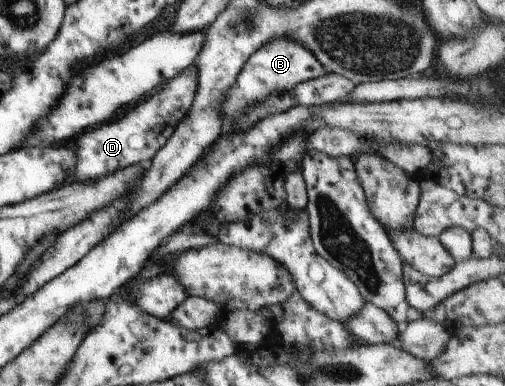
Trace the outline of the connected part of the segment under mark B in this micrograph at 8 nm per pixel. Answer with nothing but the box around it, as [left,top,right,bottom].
[223,37,325,128]

